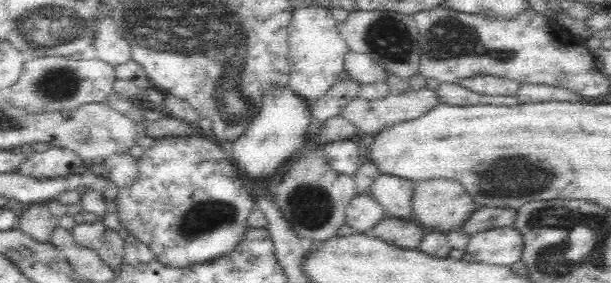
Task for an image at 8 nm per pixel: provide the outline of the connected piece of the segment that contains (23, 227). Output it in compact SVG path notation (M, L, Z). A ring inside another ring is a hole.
M46 203L29 205L18 215L16 228L36 242L48 243L53 230L58 228L58 220L50 214Z

